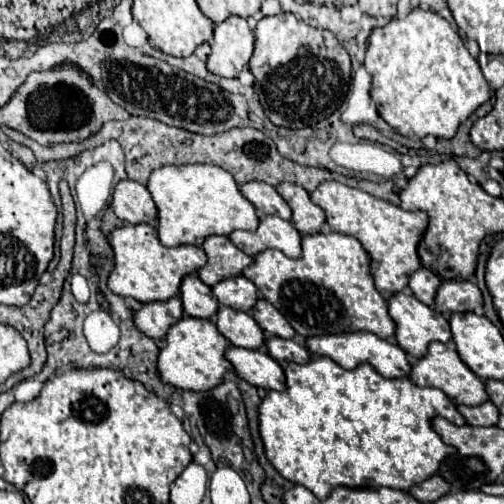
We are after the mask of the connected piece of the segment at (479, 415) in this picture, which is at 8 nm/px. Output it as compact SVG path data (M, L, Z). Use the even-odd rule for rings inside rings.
M485 402L479 406L459 406L457 408L469 426L495 426L499 420L499 410L493 402Z

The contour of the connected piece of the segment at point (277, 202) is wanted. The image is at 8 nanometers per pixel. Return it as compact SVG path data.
M247 182L239 186L241 194L257 208L257 212L265 214L275 214L281 216L283 220L291 220L291 208L289 204L281 198L281 194L275 190L275 186L265 184L265 182Z

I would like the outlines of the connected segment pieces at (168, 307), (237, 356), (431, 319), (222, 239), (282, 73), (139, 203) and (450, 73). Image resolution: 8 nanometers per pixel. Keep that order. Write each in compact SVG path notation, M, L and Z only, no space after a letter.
M171 298L167 302L149 302L135 312L137 328L153 340L165 340L169 328L181 318L183 318L181 298Z
M231 346L227 358L233 370L249 384L263 390L285 390L285 372L265 350L247 350Z
M411 292L389 298L389 314L397 324L397 344L413 358L423 358L431 342L449 342L451 326L435 308L419 302Z
M209 236L203 242L203 250L209 262L197 272L197 276L207 286L215 286L225 278L237 278L247 266L253 264L253 258L237 250L227 236Z
M291 12L277 16L267 16L257 22L255 28L255 52L251 56L249 68L255 76L255 88L265 116L275 126L285 128L307 128L315 126L323 118L329 118L345 102L349 84L351 84L351 58L347 50L339 44L333 32L323 28L311 28L305 22L299 22Z
M121 180L115 186L113 210L117 218L131 224L153 224L157 220L157 206L149 190L133 180Z
M415 8L405 18L375 28L363 66L373 78L371 98L381 118L401 136L453 138L457 128L491 98L491 88L461 36L431 10Z

